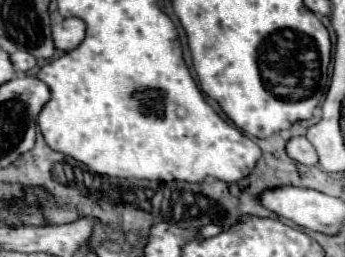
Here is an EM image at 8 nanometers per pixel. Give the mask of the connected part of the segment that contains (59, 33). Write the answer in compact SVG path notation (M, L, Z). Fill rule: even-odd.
M65 18L53 26L53 42L59 50L75 50L85 38L85 24L81 18Z

